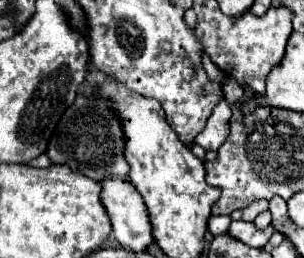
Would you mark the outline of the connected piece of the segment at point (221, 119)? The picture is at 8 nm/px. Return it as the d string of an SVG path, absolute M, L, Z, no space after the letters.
M223 97L221 103L217 103L217 107L213 109L213 115L209 117L207 127L197 135L197 143L205 151L209 151L209 149L217 151L223 145L223 141L227 139L227 135L229 135L229 127L227 127L229 119L231 119L231 105Z

